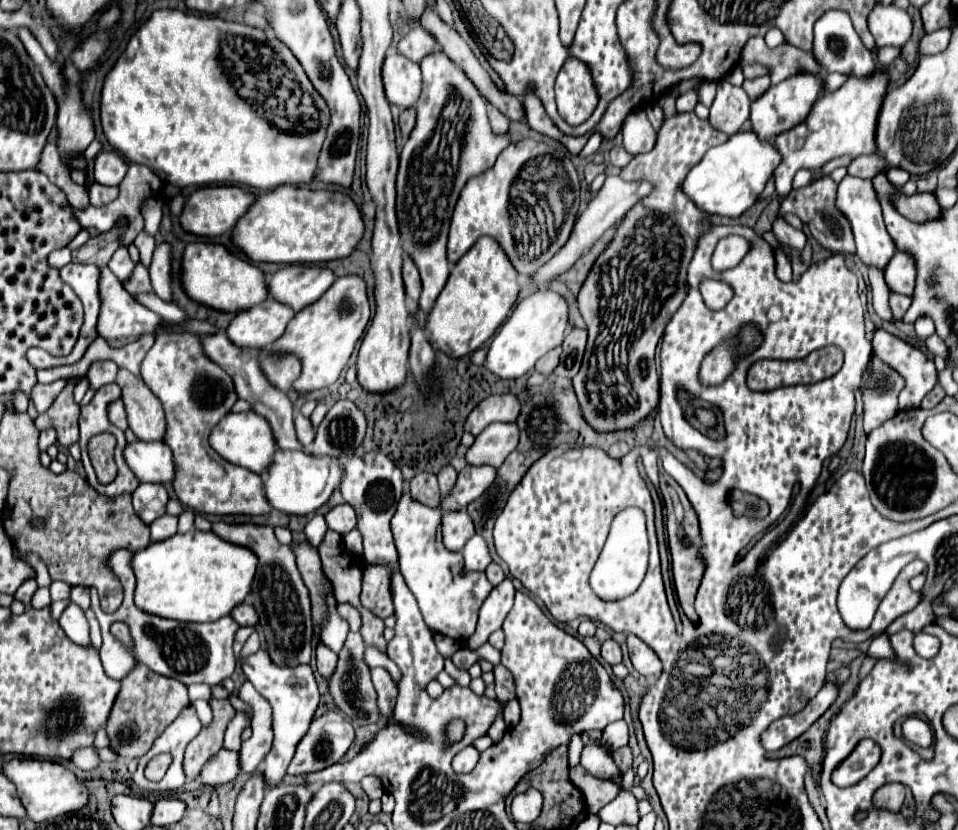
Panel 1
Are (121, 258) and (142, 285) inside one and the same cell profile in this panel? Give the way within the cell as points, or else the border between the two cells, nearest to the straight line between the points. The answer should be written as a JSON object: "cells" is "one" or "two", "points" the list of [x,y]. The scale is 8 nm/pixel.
{"cells":"two","points":[[124,284],[126,284],[126,282],[131,278],[131,275],[135,270],[136,264]]}

